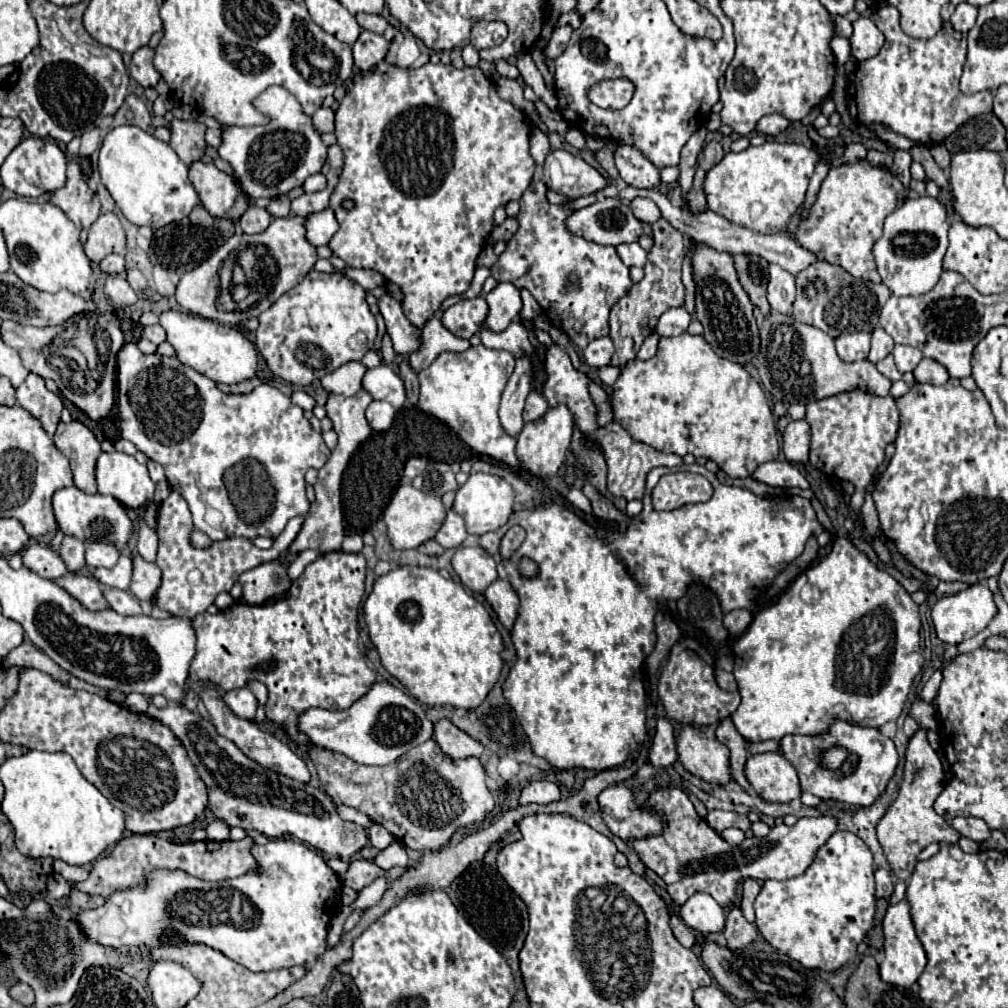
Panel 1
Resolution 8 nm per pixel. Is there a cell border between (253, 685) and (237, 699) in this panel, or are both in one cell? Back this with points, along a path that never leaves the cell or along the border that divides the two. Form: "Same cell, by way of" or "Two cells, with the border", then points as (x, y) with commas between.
Two cells, with the border (246, 687), (249, 688), (249, 690), (251, 690), (253, 694), (255, 694), (260, 704)

